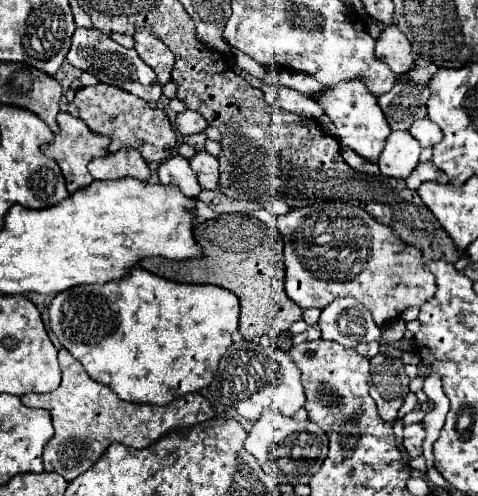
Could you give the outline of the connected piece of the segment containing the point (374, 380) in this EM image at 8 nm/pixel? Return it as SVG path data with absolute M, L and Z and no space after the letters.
M384 353L370 359L370 397L386 423L396 421L398 409L408 395L408 381L400 359Z

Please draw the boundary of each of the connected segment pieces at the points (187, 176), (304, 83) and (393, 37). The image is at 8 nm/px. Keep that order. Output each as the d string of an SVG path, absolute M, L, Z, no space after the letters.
M174 155L168 161L160 163L158 177L162 185L178 185L186 197L196 197L202 191L198 187L198 181L194 179L194 171L190 169L188 159L180 155Z
M280 69L278 71L278 77L280 77L280 83L290 87L290 89L296 89L304 95L310 95L314 97L316 93L324 93L326 85L318 83L314 77L306 75L306 73L300 73L300 71L286 71L286 69Z
M384 27L376 43L376 55L392 69L396 79L404 77L416 65L410 41L396 27Z

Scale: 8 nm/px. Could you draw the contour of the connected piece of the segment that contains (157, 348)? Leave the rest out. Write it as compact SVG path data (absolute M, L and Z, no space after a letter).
M134 267L130 277L114 281L114 283L106 283L106 285L76 285L72 289L66 289L64 293L58 293L52 303L48 305L48 313L50 313L50 329L54 331L54 335L58 337L58 341L62 343L64 349L68 349L86 369L86 373L102 383L108 385L120 399L124 401L132 401L132 403L150 403L150 405L166 405L176 397L182 397L186 393L196 393L204 387L210 385L218 363L222 359L222 355L226 353L228 345L232 343L232 333L238 329L238 317L240 317L240 301L234 293L220 289L216 285L186 285L186 283L174 283L168 279L162 279L158 275L148 273L142 267Z

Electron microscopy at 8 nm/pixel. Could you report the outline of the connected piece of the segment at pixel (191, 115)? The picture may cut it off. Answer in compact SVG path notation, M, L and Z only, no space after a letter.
M182 111L176 115L176 129L182 133L182 135L192 135L192 133L202 133L204 129L208 127L206 119L196 113L196 111Z

